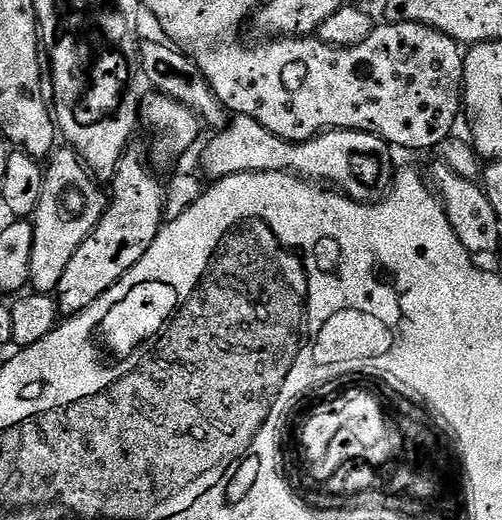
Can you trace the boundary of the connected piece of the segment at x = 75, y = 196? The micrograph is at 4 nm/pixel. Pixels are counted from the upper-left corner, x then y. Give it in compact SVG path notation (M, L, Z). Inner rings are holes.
M59 148L50 155L43 175L41 200L33 215L33 260L29 260L29 272L31 273L30 289L34 293L54 295L58 291L61 276L65 272L69 260L73 260L73 252L77 252L77 248L81 248L81 244L85 244L85 240L93 232L93 228L97 228L101 216L107 211L109 201L104 187L102 190L98 185L102 186L74 150Z

